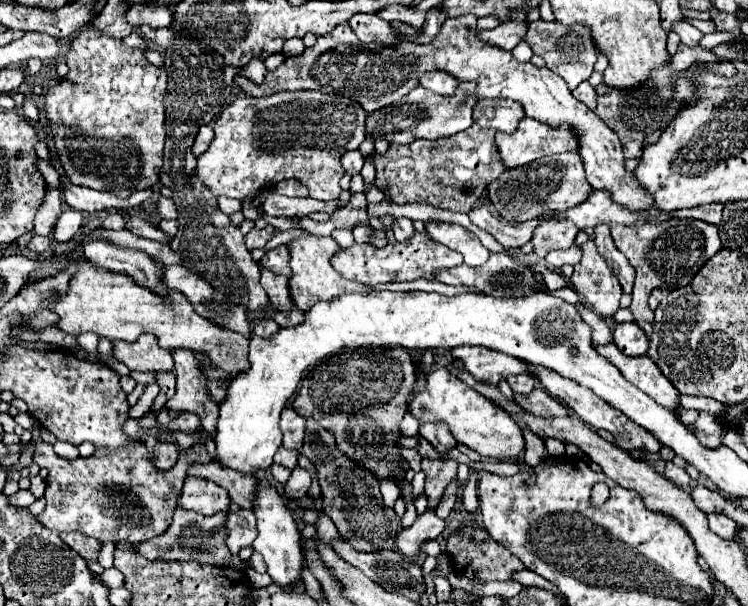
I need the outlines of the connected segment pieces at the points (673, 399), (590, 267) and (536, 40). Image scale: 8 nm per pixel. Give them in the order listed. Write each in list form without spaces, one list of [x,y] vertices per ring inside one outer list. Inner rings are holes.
[[[615,344],[595,346],[595,350],[605,356],[619,372],[647,396],[651,396],[657,404],[667,406],[667,410],[675,410],[679,402],[679,392],[671,386],[671,382],[657,370],[649,356],[625,356]]]
[[[587,240],[581,250],[583,260],[575,266],[575,272],[569,278],[573,290],[595,314],[613,316],[619,310],[619,280],[607,270],[607,264],[603,264],[603,258],[599,258],[591,240]]]
[[[537,20],[529,24],[525,42],[531,46],[533,54],[541,56],[547,62],[547,68],[553,70],[557,76],[561,76],[569,90],[579,86],[583,80],[587,80],[593,74],[593,64],[597,60],[595,44],[591,42],[591,34],[587,34],[585,26],[563,26],[559,22],[543,22]]]

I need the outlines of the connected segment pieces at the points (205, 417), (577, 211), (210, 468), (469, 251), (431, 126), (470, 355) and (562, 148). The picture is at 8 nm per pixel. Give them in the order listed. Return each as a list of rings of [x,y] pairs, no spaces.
[[[177,348],[171,350],[175,360],[175,374],[177,374],[177,392],[169,398],[167,408],[181,412],[193,412],[199,416],[203,430],[215,438],[219,408],[207,398],[207,390],[203,390],[203,378],[199,378],[199,366],[195,366],[195,356],[191,350]]]
[[[595,190],[591,194],[591,198],[587,198],[585,202],[581,202],[579,206],[565,210],[563,214],[555,214],[555,216],[563,216],[569,218],[571,222],[575,222],[575,226],[579,230],[587,228],[587,226],[597,226],[599,222],[621,222],[621,224],[633,224],[637,222],[637,214],[631,216],[631,212],[623,210],[621,206],[615,206],[615,202],[611,202],[607,192],[599,192]]]
[[[193,462],[187,468],[187,476],[205,478],[211,482],[217,482],[223,486],[231,500],[239,504],[241,508],[251,508],[251,502],[255,498],[255,478],[249,474],[239,474],[237,470],[231,470],[227,466],[219,466],[219,462]]]
[[[427,222],[425,230],[431,240],[459,252],[469,266],[481,266],[489,258],[489,250],[479,242],[475,234],[471,234],[463,226],[447,222]]]
[[[461,82],[457,86],[457,92],[449,98],[429,92],[423,86],[417,86],[407,96],[393,102],[391,106],[385,106],[383,110],[369,114],[365,126],[373,134],[375,140],[379,140],[383,136],[391,144],[393,142],[395,144],[411,144],[413,140],[419,140],[419,138],[439,140],[439,138],[447,138],[447,136],[467,130],[473,124],[473,108],[477,102],[479,102],[479,98],[477,98],[473,82]]]
[[[457,346],[451,350],[451,356],[461,362],[475,380],[487,384],[499,384],[511,374],[527,372],[527,364],[523,360],[487,350],[483,346]]]
[[[523,118],[519,122],[519,128],[513,134],[503,134],[497,132],[495,136],[497,146],[499,146],[499,154],[505,162],[507,168],[515,168],[515,166],[525,166],[537,158],[549,156],[549,154],[559,154],[559,152],[579,152],[579,142],[577,142],[577,134],[573,132],[571,126],[563,124],[559,128],[555,126],[547,126],[545,122],[533,120],[533,118]]]

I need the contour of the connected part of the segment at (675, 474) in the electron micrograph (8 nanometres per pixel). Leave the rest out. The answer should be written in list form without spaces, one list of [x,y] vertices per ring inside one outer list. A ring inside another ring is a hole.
[[[667,462],[667,464],[665,464],[663,476],[665,476],[669,482],[677,484],[679,488],[689,488],[689,482],[691,482],[689,474],[687,474],[683,468],[677,468],[673,462]]]

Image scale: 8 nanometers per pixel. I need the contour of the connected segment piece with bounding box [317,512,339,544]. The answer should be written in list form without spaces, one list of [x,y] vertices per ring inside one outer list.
[[[321,512],[321,518],[319,518],[317,534],[319,534],[319,538],[323,538],[323,542],[327,542],[327,544],[331,544],[333,538],[339,536],[339,532],[335,530],[335,524],[333,524],[331,518],[327,518],[323,512]]]

